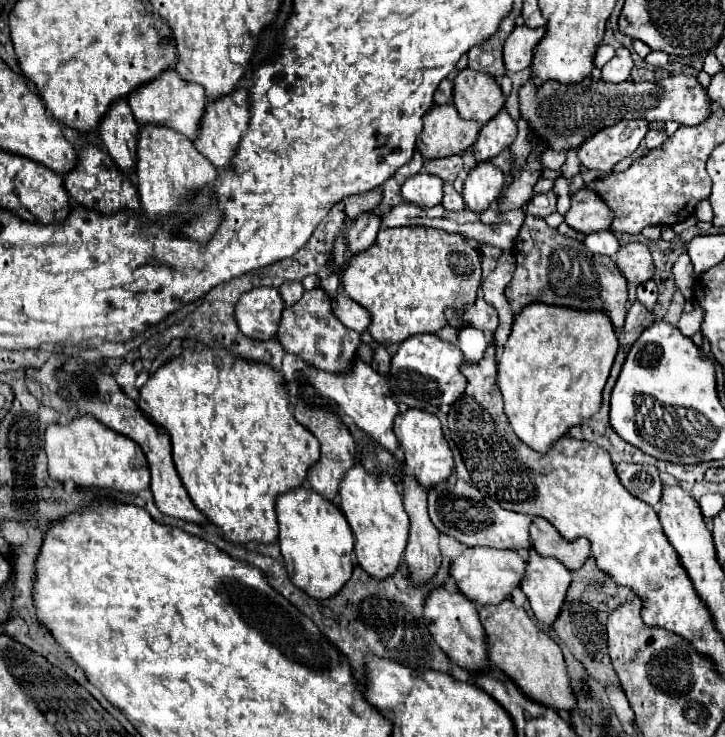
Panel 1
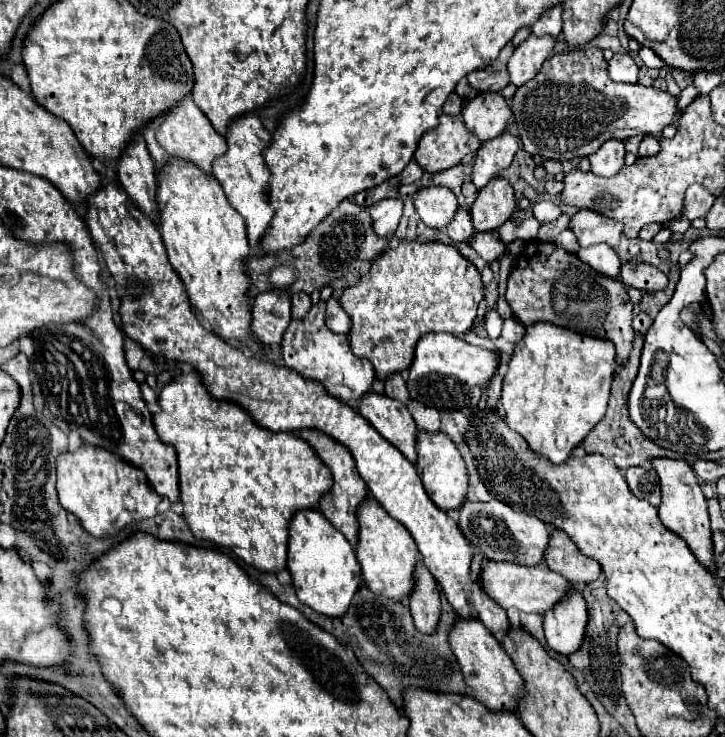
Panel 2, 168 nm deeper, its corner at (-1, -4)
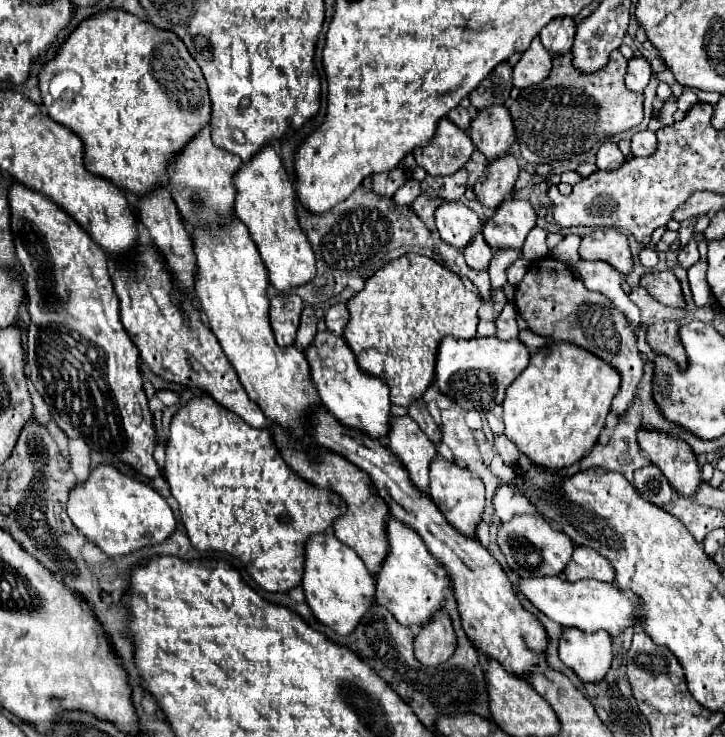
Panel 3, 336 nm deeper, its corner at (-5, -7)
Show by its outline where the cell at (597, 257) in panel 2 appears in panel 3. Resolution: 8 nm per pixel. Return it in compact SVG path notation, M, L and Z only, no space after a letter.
M580 259L573 267L573 272L586 288L607 296L615 304L615 308L629 320L633 332L639 334L641 312L629 300L629 296L621 290L621 274L613 266L607 266L607 262L591 262Z

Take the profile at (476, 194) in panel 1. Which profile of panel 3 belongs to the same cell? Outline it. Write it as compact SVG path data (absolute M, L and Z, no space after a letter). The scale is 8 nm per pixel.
M525 200L503 202L495 216L483 224L483 236L493 250L521 250L527 234L535 228L537 214Z

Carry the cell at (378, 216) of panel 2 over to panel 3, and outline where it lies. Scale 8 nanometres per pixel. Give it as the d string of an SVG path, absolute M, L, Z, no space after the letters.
M407 180L393 196L395 202L399 204L413 204L413 200L423 192L423 184L417 180Z

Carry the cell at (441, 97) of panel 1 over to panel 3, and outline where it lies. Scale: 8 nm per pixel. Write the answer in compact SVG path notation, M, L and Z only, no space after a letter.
M455 106L449 114L447 114L447 118L451 120L451 122L455 122L461 130L469 130L469 126L471 126L471 112L469 110L465 110L463 106Z

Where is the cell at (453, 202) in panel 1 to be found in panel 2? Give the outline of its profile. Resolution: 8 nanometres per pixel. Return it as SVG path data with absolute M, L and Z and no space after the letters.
M459 207L455 217L451 219L451 223L447 225L447 233L451 237L451 241L469 241L473 235L473 223L469 217L469 211L465 207Z

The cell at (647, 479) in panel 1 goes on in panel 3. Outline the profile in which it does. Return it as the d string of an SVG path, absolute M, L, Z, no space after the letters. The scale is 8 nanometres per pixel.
M657 466L639 468L635 472L635 488L641 494L641 498L645 498L657 506L667 504L673 498L673 488Z

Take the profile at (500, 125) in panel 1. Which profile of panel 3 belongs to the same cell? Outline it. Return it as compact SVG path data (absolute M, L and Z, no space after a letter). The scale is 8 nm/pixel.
M505 154L503 158L489 162L485 174L479 178L479 182L473 188L477 200L487 208L497 210L501 202L511 198L517 176L519 176L519 166L513 156Z

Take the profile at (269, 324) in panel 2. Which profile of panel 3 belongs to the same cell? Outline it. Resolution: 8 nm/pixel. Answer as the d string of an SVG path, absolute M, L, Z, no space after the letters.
M277 294L271 298L271 328L277 344L291 346L295 342L295 334L299 328L299 318L303 312L303 300L297 294Z

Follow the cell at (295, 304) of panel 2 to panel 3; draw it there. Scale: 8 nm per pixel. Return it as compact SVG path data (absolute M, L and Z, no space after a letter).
M307 306L307 308L303 310L303 314L301 314L301 324L299 324L299 330L297 330L297 340L295 340L295 344L305 350L307 346L311 346L315 334L317 334L317 316L315 316L313 308Z

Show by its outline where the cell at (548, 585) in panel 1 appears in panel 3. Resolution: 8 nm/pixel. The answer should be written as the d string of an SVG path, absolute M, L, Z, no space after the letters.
M563 630L563 642L559 642L559 656L581 682L599 684L613 662L611 636L607 632L583 634L581 630Z

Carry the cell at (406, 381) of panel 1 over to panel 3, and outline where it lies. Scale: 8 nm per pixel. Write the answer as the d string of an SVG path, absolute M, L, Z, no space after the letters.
M453 336L443 338L437 354L435 382L443 394L451 396L465 410L485 412L493 406L499 406L505 400L507 386L527 368L531 352L521 340L499 340L491 338L473 338L459 340Z

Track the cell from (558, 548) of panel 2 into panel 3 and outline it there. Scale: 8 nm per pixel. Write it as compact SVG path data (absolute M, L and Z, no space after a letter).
M575 546L573 558L565 570L565 578L569 582L577 582L585 578L613 582L615 570L603 556L599 556L597 550L591 550L589 546Z

